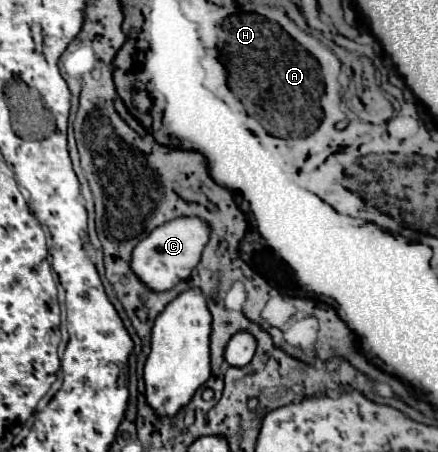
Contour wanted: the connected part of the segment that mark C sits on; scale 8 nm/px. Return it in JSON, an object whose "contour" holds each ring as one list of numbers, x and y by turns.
{"contour":[[180,217,174,221,168,221,166,225,160,225,150,233,150,237,142,239,132,253,130,267,134,275,152,291,166,291,172,289,178,281,188,279,192,269,198,265,204,245,208,243,210,227,196,217]]}

